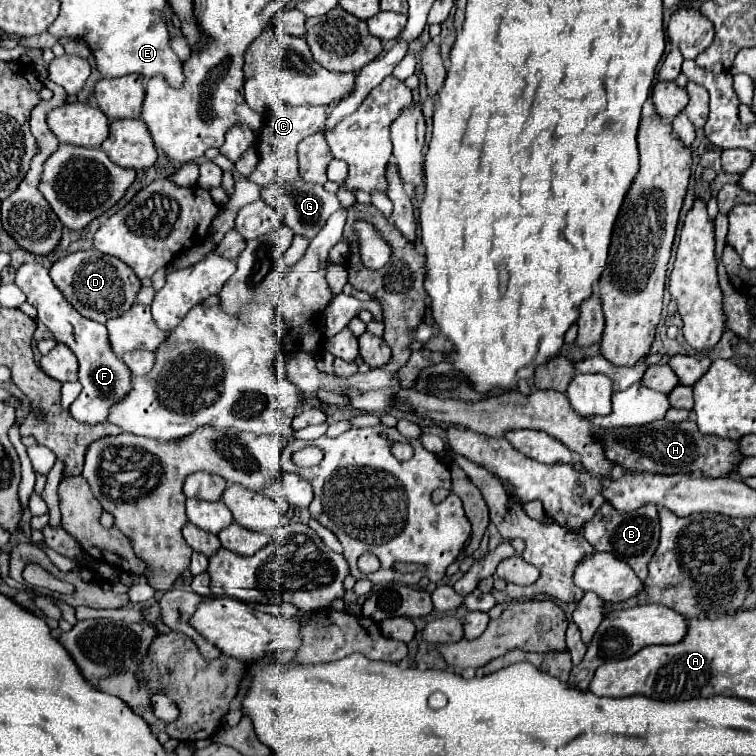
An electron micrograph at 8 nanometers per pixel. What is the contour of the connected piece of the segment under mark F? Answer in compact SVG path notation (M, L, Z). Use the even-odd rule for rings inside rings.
M40 262L32 264L22 264L16 270L16 286L26 294L28 302L38 310L38 320L48 326L56 342L66 344L78 358L80 370L78 370L78 380L82 384L82 392L70 406L70 414L78 422L86 424L100 424L106 422L110 408L132 390L132 374L128 374L128 368L124 362L120 362L120 356L116 356L110 348L108 342L108 330L104 324L98 324L94 320L88 320L80 316L64 298L64 294L54 286L48 268L42 266Z

